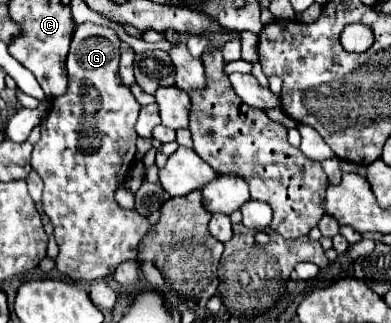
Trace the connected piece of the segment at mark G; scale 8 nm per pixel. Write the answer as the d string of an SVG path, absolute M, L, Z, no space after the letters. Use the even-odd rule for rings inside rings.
M82 23L74 31L70 53L66 59L68 69L68 89L64 95L52 101L50 113L42 123L42 137L34 145L30 165L44 181L42 209L54 225L54 237L60 247L56 257L56 269L72 279L96 281L112 275L118 265L126 261L136 261L138 243L150 231L150 221L140 213L130 213L122 209L114 193L125 181L129 165L136 154L138 135L134 131L140 103L134 99L130 89L120 81L118 75L120 61L120 37L110 27L100 27L94 23Z

